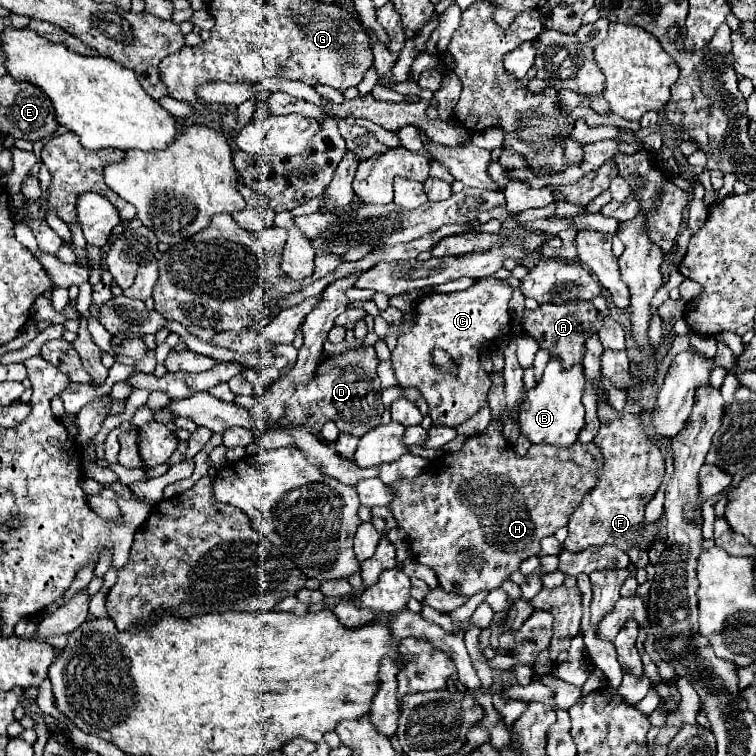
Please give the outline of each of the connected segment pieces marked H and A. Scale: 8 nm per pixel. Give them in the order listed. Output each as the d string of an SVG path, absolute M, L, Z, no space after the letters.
M489 423L485 431L467 437L459 451L446 453L441 467L421 473L415 479L401 479L393 483L391 489L395 491L395 501L389 509L397 519L397 527L407 533L415 559L437 573L441 589L473 597L479 591L501 587L509 573L519 569L523 559L541 549L539 541L543 537L553 535L559 527L569 523L571 513L579 507L593 485L597 485L601 465L603 455L599 447L595 443L583 445L579 441L569 449L531 445L529 453L519 457L501 431Z
M543 303L535 311L523 313L523 329L529 337L533 337L541 349L547 349L551 357L557 357L565 369L579 365L585 351L585 339L593 331L601 329L601 319L597 317L597 309L593 303Z

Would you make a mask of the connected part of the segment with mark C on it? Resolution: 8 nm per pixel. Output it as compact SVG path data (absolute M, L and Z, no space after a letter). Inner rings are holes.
M501 279L475 281L465 291L431 293L425 295L415 309L415 323L411 331L399 337L391 353L395 377L399 387L415 387L429 403L429 417L433 425L457 427L473 417L485 403L491 387L487 373L479 373L479 347L483 343L497 343L511 335L509 315L511 287ZM435 347L451 353L459 365L457 373L441 373L431 365L431 351Z

